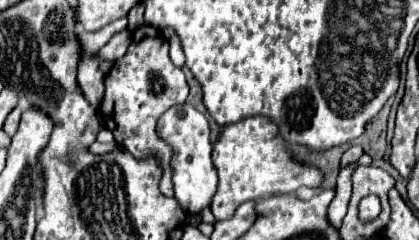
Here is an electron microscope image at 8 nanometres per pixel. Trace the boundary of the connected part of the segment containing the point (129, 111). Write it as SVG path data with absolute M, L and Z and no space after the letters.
M143 25L137 31L133 31L131 45L127 53L117 59L111 67L111 71L105 77L105 97L101 101L101 113L109 119L105 123L113 135L115 141L125 147L135 159L157 159L163 175L159 181L159 191L165 197L173 197L173 183L171 183L171 149L155 135L155 123L163 111L167 111L175 103L185 103L189 95L189 85L185 81L185 75L179 67L171 63L169 57L169 43L161 35L159 29L151 25Z

